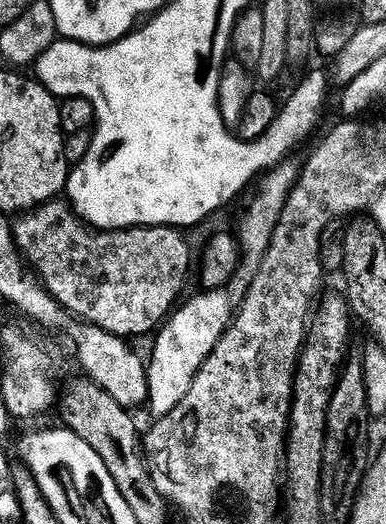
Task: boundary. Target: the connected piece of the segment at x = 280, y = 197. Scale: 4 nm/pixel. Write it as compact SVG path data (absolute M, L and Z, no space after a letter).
M284 161L259 180L260 188L257 189L256 196L249 201L248 208L240 219L238 242L242 248L242 266L238 272L239 277L233 279L227 289L204 291L193 299L185 298L155 332L156 344L152 347L152 360L149 358L146 363L149 383L146 407L153 411L153 416L169 415L180 404L182 397L186 397L198 369L206 357L212 355L212 350L224 335L224 330L232 322L238 301L243 300L249 280L256 274L256 268L270 245L274 229L282 217L282 209L289 193L294 189L297 178L297 165L295 167L292 161Z

